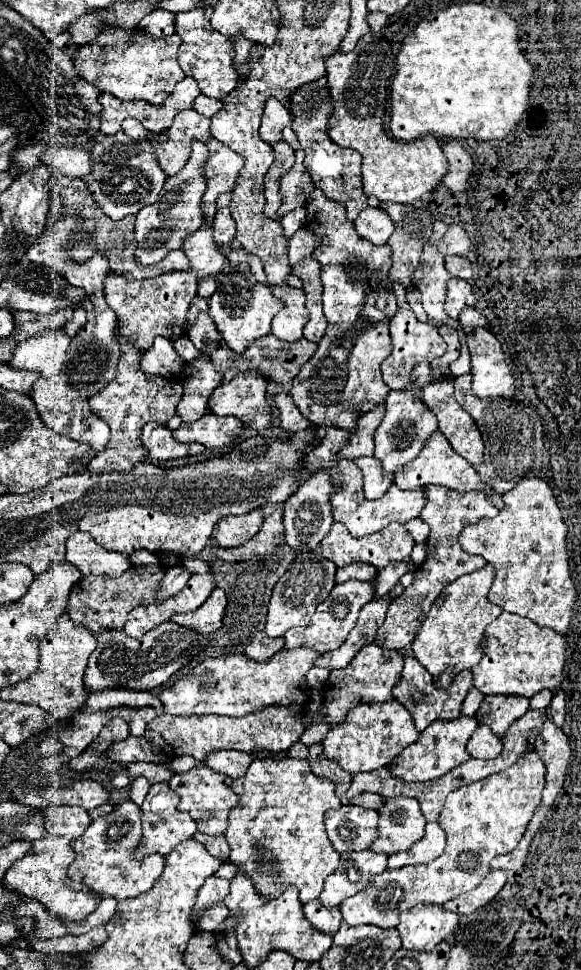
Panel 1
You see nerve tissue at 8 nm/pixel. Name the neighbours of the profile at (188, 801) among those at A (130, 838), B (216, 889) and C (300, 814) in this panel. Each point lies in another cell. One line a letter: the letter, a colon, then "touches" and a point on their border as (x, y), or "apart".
A: apart
B: apart
C: touches (234, 807)

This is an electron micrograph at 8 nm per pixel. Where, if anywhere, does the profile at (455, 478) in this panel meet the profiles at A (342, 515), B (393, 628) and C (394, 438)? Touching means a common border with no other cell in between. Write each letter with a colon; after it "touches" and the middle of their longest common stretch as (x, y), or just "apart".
A: touches (407, 490)
B: touches (465, 492)
C: touches (418, 453)

